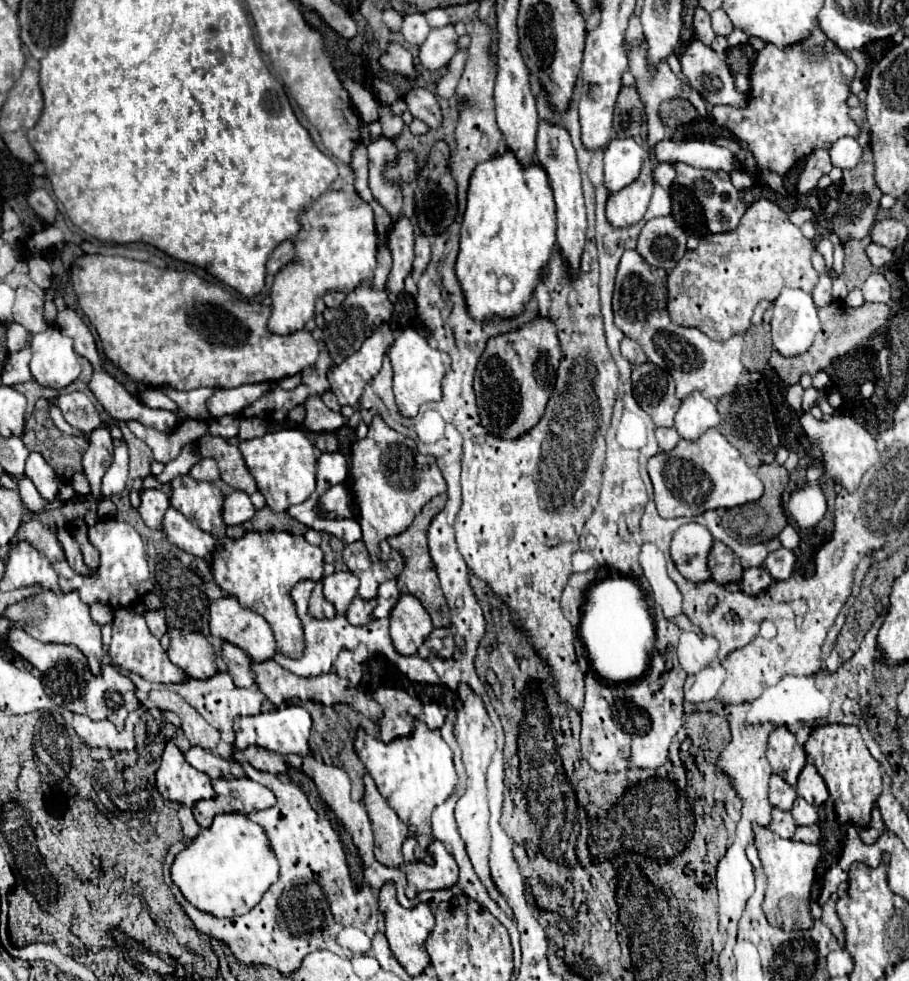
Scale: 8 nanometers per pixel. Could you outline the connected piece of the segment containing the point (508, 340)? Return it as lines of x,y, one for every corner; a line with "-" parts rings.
534,317
516,331
492,337
478,361
474,383
482,425
490,433
506,439
520,437
532,429
554,389
558,361
560,345
556,325
548,317

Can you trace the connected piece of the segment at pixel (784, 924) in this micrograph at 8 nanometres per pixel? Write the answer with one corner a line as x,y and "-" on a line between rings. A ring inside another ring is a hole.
754,825
754,833
756,833
756,847
767,881
766,899
762,903
762,909
766,913
768,923
784,931
810,929
812,925
810,887
814,882
816,865
820,859
820,847
798,843
792,839
780,839
768,827
760,827
760,825

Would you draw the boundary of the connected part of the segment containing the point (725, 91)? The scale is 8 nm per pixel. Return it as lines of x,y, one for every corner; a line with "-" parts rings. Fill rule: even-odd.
692,39
686,53
680,57
680,63
690,87
696,89
706,103
746,107
748,97
736,89
728,63
718,57
712,47

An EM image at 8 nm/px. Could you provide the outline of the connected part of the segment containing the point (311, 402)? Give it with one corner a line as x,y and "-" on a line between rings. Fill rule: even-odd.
308,397
304,405
306,405
304,425
314,433
332,433
348,423
348,419
342,413
328,409
320,397

